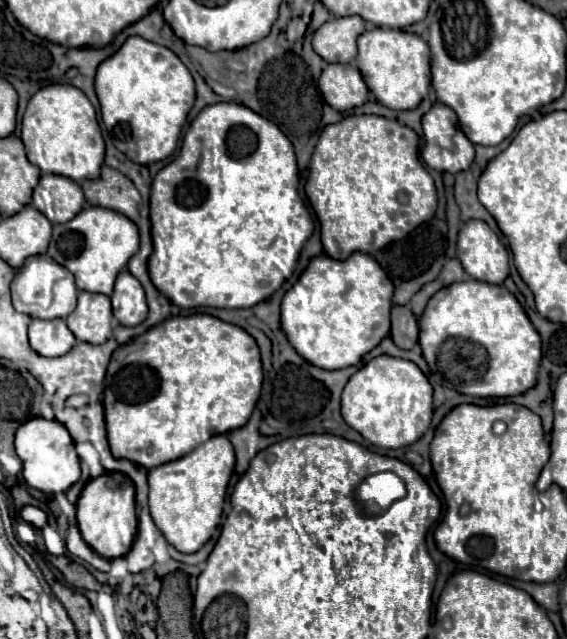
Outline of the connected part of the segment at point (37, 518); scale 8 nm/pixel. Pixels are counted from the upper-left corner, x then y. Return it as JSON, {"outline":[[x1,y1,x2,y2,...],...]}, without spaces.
{"outline":[[23,505,21,507,21,517,37,529,43,529,47,525,47,515,39,507,33,507,33,505]]}

